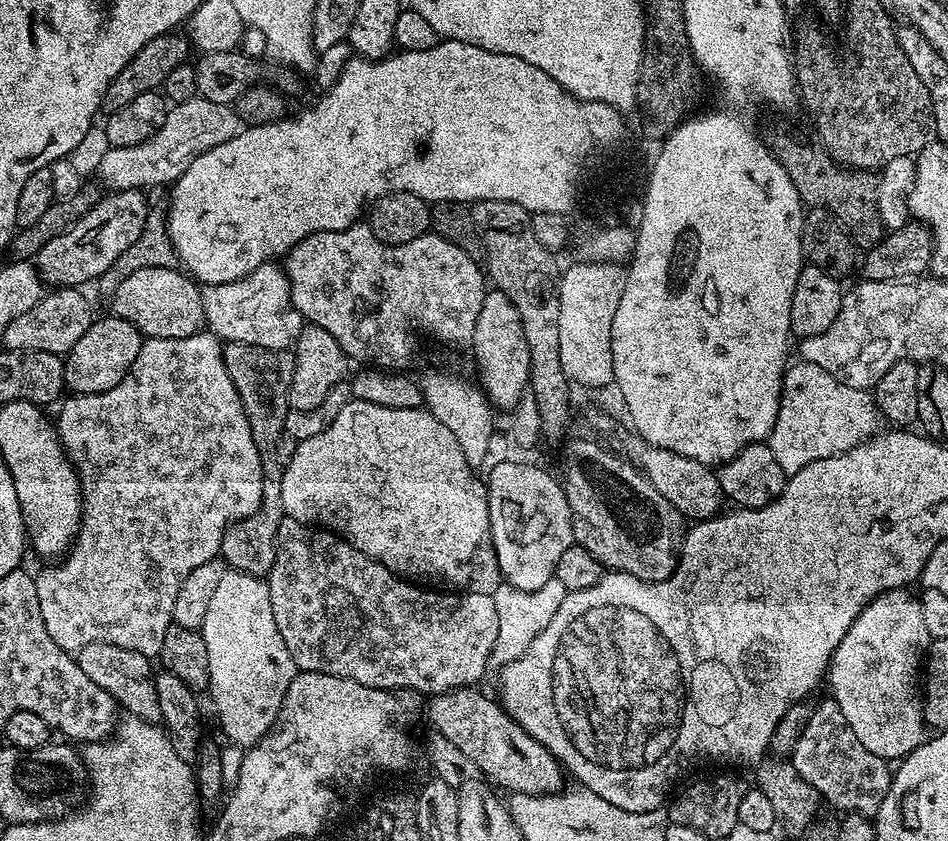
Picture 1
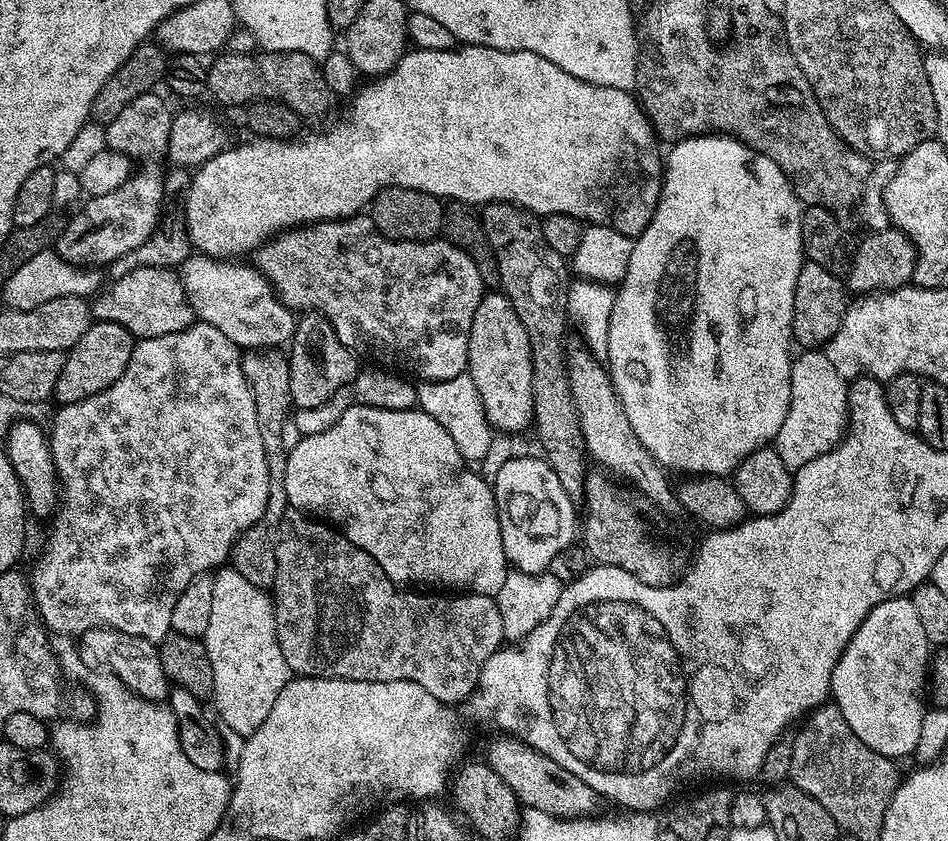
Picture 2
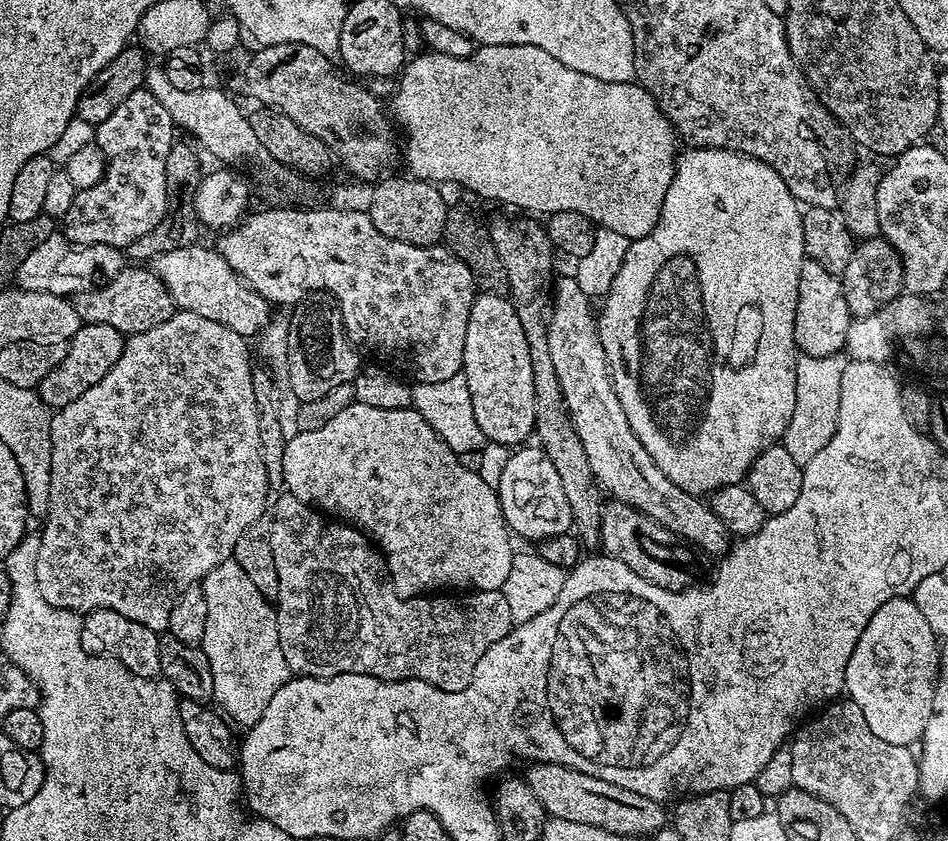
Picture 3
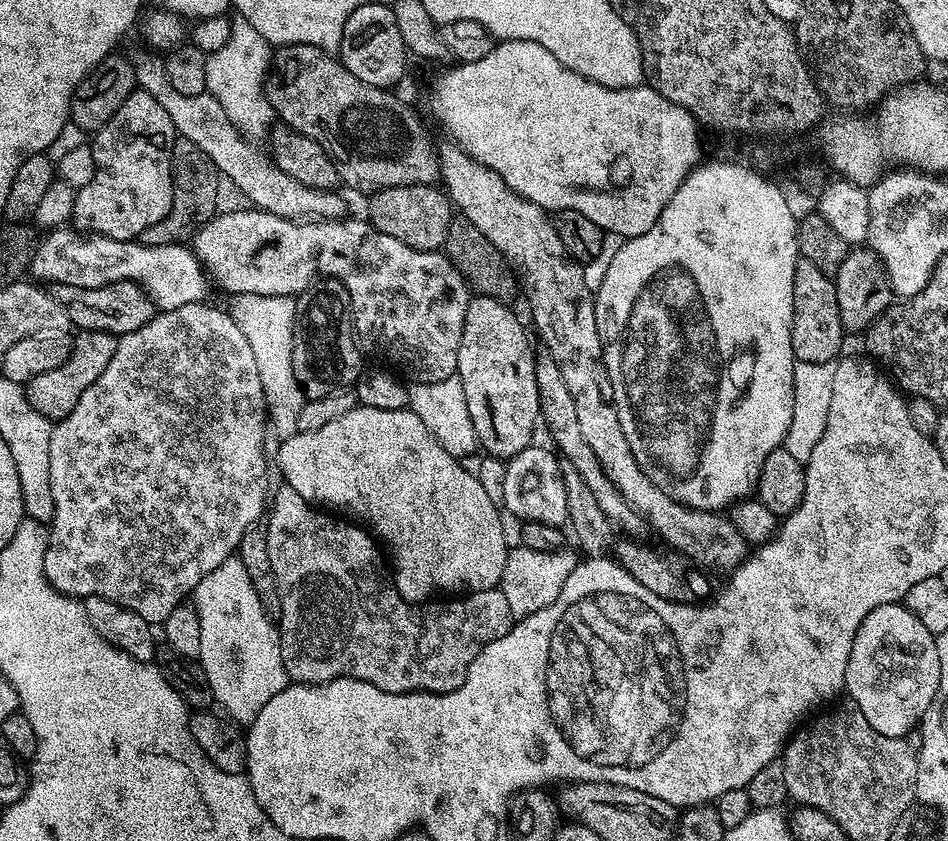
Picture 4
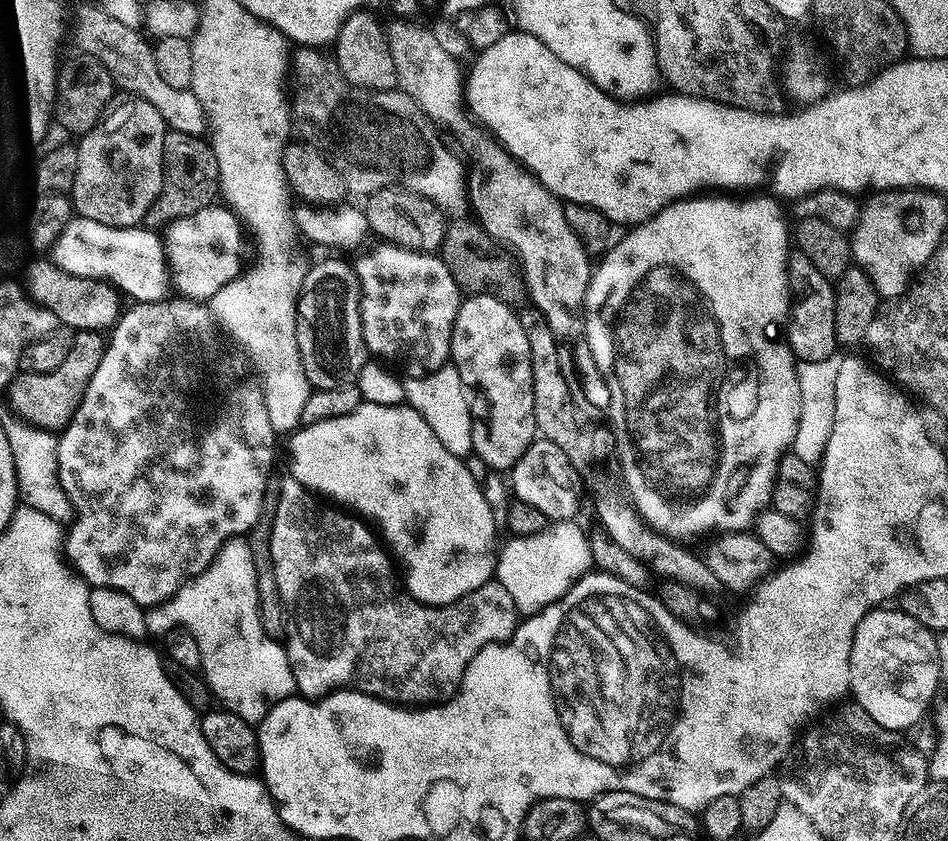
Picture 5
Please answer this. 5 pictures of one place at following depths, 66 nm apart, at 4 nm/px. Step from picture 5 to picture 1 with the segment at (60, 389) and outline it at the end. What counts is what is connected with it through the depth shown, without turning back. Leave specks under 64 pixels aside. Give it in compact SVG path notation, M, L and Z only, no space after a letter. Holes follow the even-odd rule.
M105 314L101 320L100 317L93 319L86 334L82 334L63 357L65 389L78 396L89 396L118 386L118 382L126 378L130 366L134 366L134 358L138 358L138 350L142 350L144 342L145 337L122 318Z

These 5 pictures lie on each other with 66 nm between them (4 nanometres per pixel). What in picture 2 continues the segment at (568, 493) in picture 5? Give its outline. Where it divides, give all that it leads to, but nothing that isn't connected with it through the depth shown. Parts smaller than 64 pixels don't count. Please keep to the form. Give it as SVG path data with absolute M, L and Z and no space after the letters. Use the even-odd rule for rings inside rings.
M516 456L506 461L494 479L502 546L508 563L517 572L533 574L549 571L554 554L566 550L578 536L577 505L562 490L562 482L558 482L558 474L554 474L547 460L536 456Z

